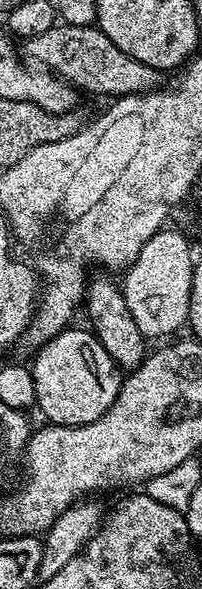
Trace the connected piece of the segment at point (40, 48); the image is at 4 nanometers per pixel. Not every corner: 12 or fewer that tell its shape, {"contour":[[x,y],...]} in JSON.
{"contour":[[94,24],[25,39],[31,63],[82,92],[147,94],[163,71]]}

